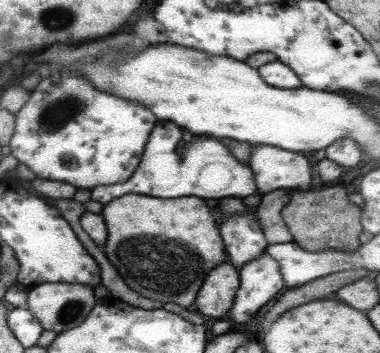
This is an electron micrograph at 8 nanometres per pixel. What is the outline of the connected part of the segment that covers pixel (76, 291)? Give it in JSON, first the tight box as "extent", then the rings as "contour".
{"extent":[27,282,96,333],"contour":[[[47,282],[27,289],[27,310],[42,326],[43,330],[62,333],[63,330],[74,329],[79,326],[96,303],[93,289],[84,284],[68,284]]]}

